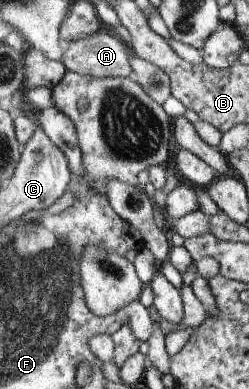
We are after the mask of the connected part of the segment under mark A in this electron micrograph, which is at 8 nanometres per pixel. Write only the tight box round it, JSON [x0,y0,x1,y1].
[62,32,135,78]

